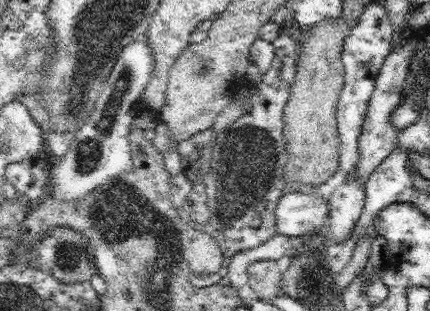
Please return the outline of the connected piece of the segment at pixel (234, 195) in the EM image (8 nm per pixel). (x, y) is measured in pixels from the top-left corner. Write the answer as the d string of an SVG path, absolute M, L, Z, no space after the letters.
M280 27L280 34L276 40L274 40L273 45L275 48L275 57L272 61L271 67L267 70L266 74L256 82L255 85L255 93L249 99L250 110L248 114L240 116L234 124L230 127L226 128L224 132L218 132L216 136L216 141L214 141L213 152L212 152L212 160L210 164L210 172L206 174L203 178L203 182L205 185L205 192L207 193L207 202L208 206L210 206L211 217L209 221L207 221L206 225L200 225L198 222L193 222L189 220L189 216L185 214L185 210L182 209L182 204L177 204L177 212L180 214L181 218L187 221L188 226L192 226L194 229L198 230L198 232L206 233L208 236L212 236L221 246L223 252L223 262L222 266L215 273L193 273L191 277L191 283L194 286L203 287L203 286L212 286L212 284L220 283L224 277L227 276L227 272L229 270L230 258L234 256L234 252L238 252L238 250L248 250L250 248L254 248L254 246L262 245L264 242L268 243L274 236L277 236L277 222L276 215L274 215L274 210L276 210L276 202L278 202L280 196L283 195L283 189L285 187L284 180L282 180L282 176L284 176L284 166L286 166L287 162L287 150L286 150L286 139L284 139L284 110L286 104L288 103L291 86L294 82L296 76L296 49L297 42L288 34L289 27Z

